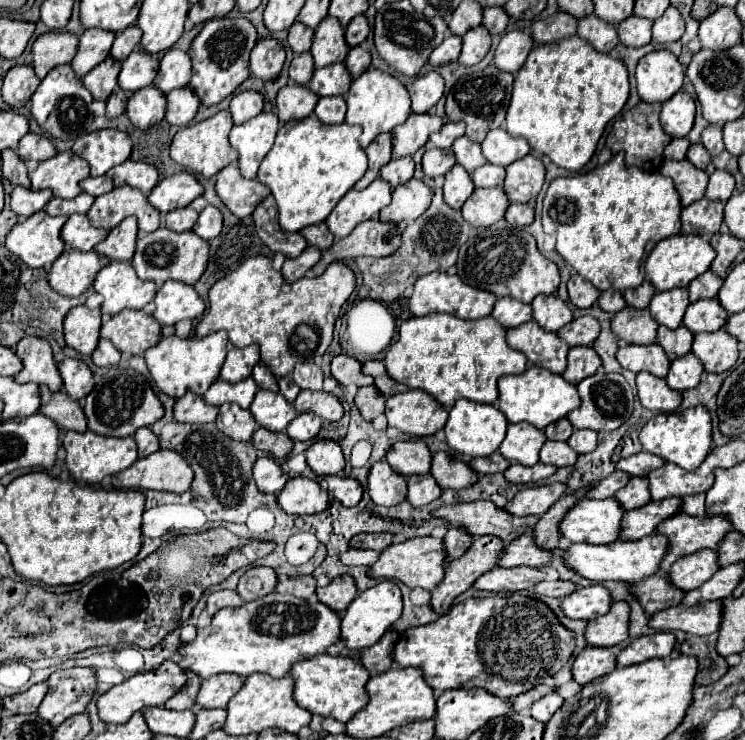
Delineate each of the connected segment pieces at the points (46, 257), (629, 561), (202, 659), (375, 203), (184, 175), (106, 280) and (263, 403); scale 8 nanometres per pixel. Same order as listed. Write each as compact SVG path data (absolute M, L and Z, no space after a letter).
M44 210L20 220L6 236L6 248L30 268L48 268L64 252L60 230L66 216L48 216Z
M660 534L646 536L642 540L634 542L614 542L606 546L594 546L594 544L570 544L564 552L564 564L580 574L582 578L588 578L592 582L604 582L604 580L622 580L622 582L638 582L642 578L652 576L660 568L662 556L668 552L668 540Z
M272 592L262 600L244 602L238 608L218 610L208 626L196 626L196 638L180 644L178 654L182 658L194 658L190 672L200 678L210 678L224 672L238 676L264 672L274 678L282 678L290 672L294 662L326 652L328 646L338 642L338 638L340 616L334 610L320 602Z
M376 178L364 190L352 188L326 218L330 232L336 238L348 236L360 222L374 218L380 212L380 208L388 206L390 196L392 196L392 188L382 178Z
M176 172L168 178L162 178L156 188L148 194L148 200L154 208L158 208L162 214L188 206L192 200L204 194L204 186L198 182L198 178L192 172Z
M128 260L110 262L94 282L96 292L104 296L102 312L114 316L124 308L144 308L158 292L152 280L140 280Z
M266 390L256 392L250 412L254 414L258 426L264 426L272 432L282 432L298 416L294 404L290 404L280 392L266 392Z

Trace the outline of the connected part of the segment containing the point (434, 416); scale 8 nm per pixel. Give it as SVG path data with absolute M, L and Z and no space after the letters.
M408 390L386 400L386 418L388 426L394 426L404 434L424 438L444 428L448 412L428 392Z

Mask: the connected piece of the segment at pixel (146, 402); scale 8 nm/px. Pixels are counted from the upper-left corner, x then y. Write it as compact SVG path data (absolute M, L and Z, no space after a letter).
M112 366L94 390L86 396L84 414L88 418L88 428L102 436L132 436L142 426L152 426L164 416L162 402L154 394L146 376L132 368Z

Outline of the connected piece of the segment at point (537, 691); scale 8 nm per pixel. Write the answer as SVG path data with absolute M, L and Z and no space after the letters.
M540 684L538 688L532 688L530 692L522 692L522 694L518 694L514 700L510 700L512 710L514 710L514 712L526 712L536 700L540 700L542 696L546 696L546 694L550 694L550 692L554 692L554 688L552 688L552 686L544 686L544 684Z

